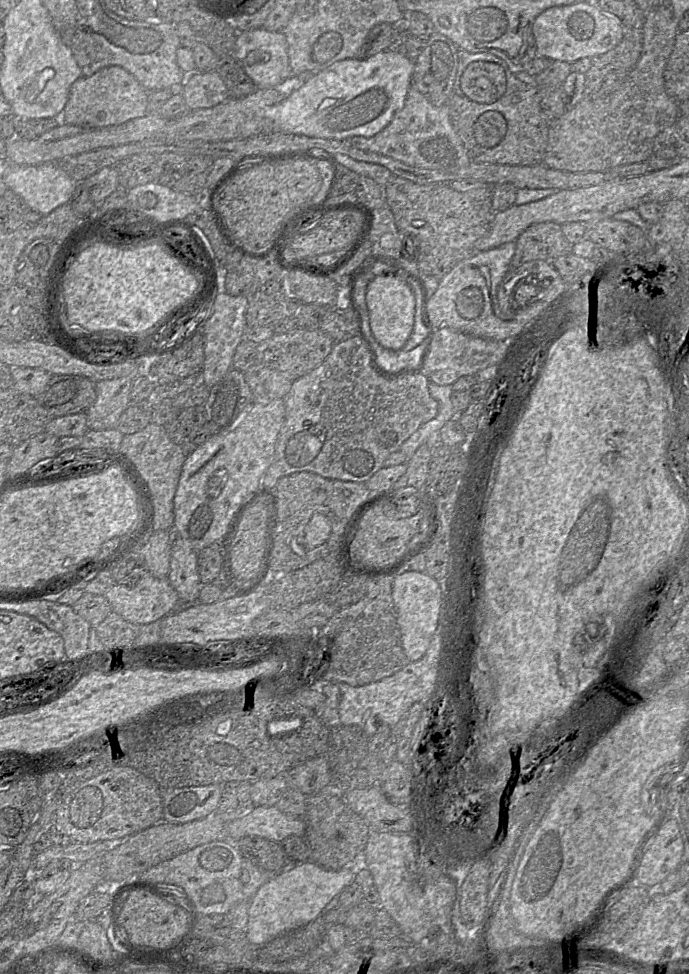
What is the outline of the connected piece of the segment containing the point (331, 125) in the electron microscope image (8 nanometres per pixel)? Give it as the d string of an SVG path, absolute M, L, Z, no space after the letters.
M387 49L367 58L343 59L315 74L295 76L292 88L280 103L266 111L266 118L273 122L273 131L281 133L337 140L353 136L372 137L382 131L403 107L413 72L414 61L398 49Z

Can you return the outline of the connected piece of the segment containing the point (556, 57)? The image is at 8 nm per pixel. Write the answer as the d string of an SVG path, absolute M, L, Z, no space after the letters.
M594 2L555 6L541 12L533 21L533 46L537 54L551 62L569 64L581 58L595 58L613 49L625 28L614 17L602 12Z

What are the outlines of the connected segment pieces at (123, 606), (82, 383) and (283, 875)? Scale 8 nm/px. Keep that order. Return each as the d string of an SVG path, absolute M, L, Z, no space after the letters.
M147 570L141 572L131 585L116 583L103 595L113 612L125 620L139 625L146 625L162 619L179 602L179 595L168 578L156 578Z
M52 375L43 391L34 397L51 417L85 412L96 399L96 382L82 375Z
M313 861L291 863L289 867L269 879L249 900L248 923L245 935L253 946L264 946L284 933L291 932L312 922L325 906L348 885L354 882L351 868L325 870Z

